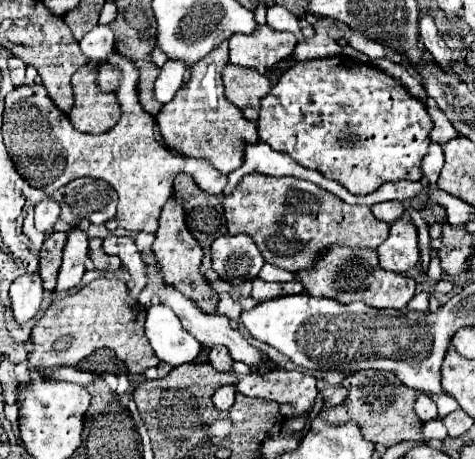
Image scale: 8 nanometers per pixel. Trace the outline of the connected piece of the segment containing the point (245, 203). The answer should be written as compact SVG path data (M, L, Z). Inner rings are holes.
M248 174L230 196L224 196L228 232L254 238L264 260L288 272L312 270L330 246L372 248L388 238L388 224L374 218L368 206L350 206L320 186L298 178Z

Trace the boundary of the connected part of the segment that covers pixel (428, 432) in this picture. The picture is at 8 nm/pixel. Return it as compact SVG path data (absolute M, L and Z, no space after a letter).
M430 420L430 422L424 424L424 438L426 440L432 440L432 438L446 440L448 432L446 432L446 428L444 428L444 424L440 420Z

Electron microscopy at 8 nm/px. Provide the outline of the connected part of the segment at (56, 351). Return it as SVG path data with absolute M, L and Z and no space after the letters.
M98 278L90 284L86 284L76 294L64 296L50 304L50 308L44 312L44 316L38 320L38 324L32 328L34 350L28 354L28 370L46 372L56 366L76 366L80 360L90 356L94 350L110 348L118 356L118 360L122 360L126 364L130 374L144 374L150 366L158 366L158 362L160 362L144 336L144 320L146 320L144 306L140 306L138 302L134 302L128 296L128 288L122 280Z

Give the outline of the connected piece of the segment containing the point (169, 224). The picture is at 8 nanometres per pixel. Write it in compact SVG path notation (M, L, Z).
M172 196L166 206L162 208L160 214L160 226L156 230L156 240L154 240L154 256L158 260L158 264L162 266L164 272L164 280L172 286L176 286L184 296L192 298L204 312L214 312L216 302L218 302L218 294L212 290L210 282L200 274L200 260L202 260L202 248L196 242L196 238L192 236L192 232L186 226L186 212L182 202L178 202L176 196Z

